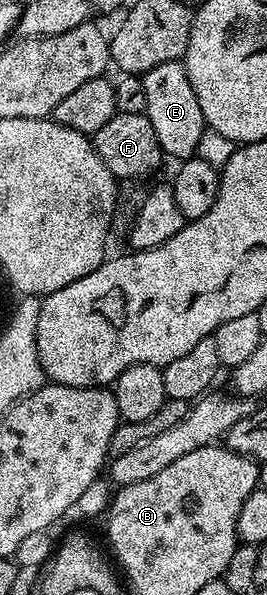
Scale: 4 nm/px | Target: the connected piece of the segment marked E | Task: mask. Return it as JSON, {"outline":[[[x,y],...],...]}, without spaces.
{"outline":[[[183,62],[154,65],[154,69],[147,71],[142,78],[146,89],[144,114],[148,116],[150,125],[154,125],[158,145],[164,150],[165,156],[175,161],[193,158],[206,124],[202,117],[202,105],[198,105],[198,97],[194,97],[194,85],[190,85]]]}

